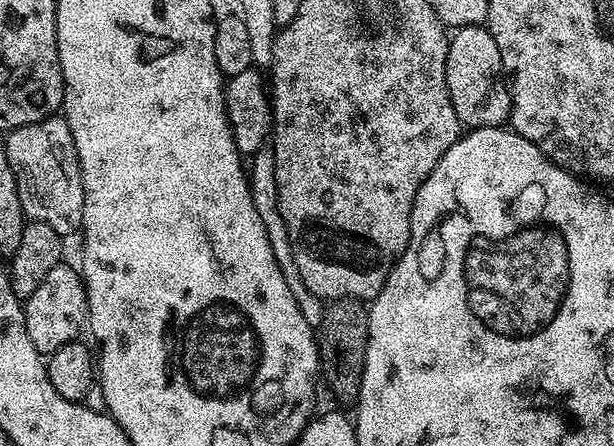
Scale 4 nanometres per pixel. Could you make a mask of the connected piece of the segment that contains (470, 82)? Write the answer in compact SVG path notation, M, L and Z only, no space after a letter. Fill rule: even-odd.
M465 25L463 29L454 29L448 47L446 60L446 82L452 99L452 107L456 107L456 115L463 126L470 129L484 127L502 127L510 119L510 90L502 72L500 47L496 47L496 39L492 39L490 30L482 25Z

